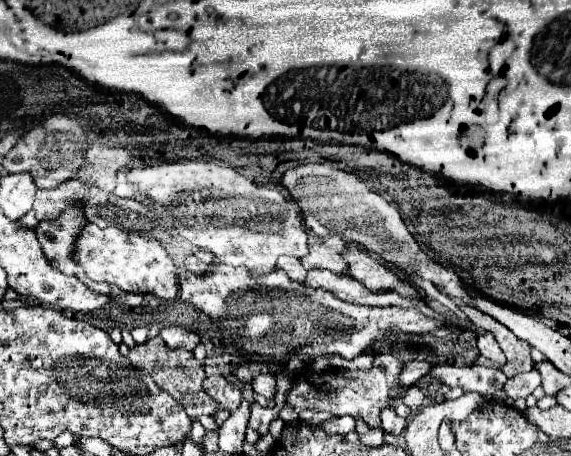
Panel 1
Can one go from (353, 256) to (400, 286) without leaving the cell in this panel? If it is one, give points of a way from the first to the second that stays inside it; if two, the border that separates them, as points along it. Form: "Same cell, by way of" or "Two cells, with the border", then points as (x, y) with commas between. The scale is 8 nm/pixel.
Same cell, by way of (374, 272)

